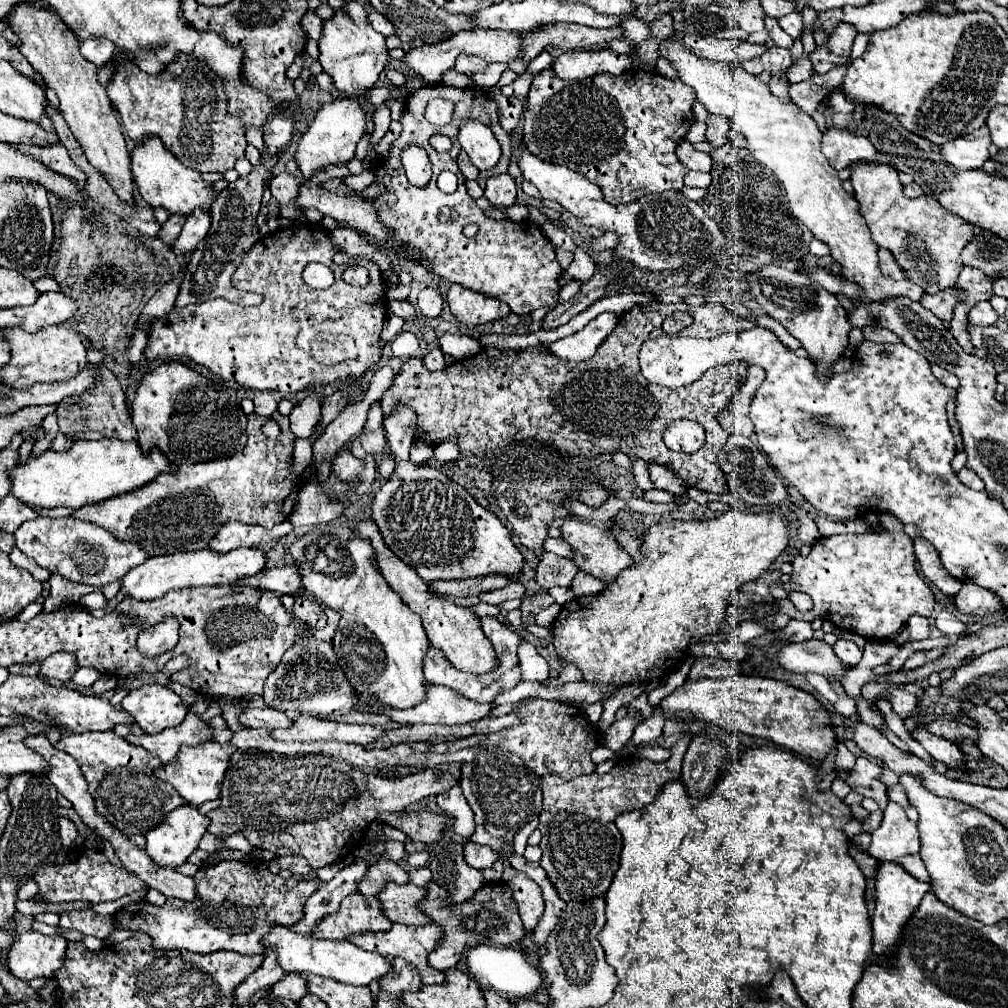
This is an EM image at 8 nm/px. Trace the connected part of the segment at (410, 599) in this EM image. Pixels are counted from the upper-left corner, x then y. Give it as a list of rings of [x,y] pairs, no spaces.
[[[372,520],[362,522],[356,528],[356,534],[360,538],[368,538],[372,542],[372,546],[376,550],[378,568],[384,574],[386,582],[390,584],[390,588],[394,592],[398,592],[402,596],[402,600],[410,606],[412,612],[420,614],[422,626],[424,626],[424,630],[428,634],[430,644],[440,648],[446,654],[446,658],[452,662],[452,666],[456,666],[460,670],[466,670],[466,672],[474,672],[474,674],[490,672],[490,670],[496,668],[498,662],[496,662],[494,648],[490,646],[488,638],[480,630],[480,622],[478,622],[478,616],[474,612],[470,612],[468,608],[456,606],[454,602],[450,602],[444,596],[434,596],[434,592],[430,592],[430,584],[424,582],[418,576],[418,572],[414,572],[414,568],[410,568],[408,564],[398,560],[398,556],[384,544],[384,540],[382,540],[382,536],[380,536],[380,532],[378,532],[378,528],[376,528],[376,524]]]

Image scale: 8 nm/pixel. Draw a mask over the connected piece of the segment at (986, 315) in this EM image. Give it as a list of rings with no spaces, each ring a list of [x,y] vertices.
[[[984,300],[984,302],[978,302],[978,304],[970,310],[968,320],[970,320],[970,324],[988,326],[988,324],[994,324],[994,322],[998,320],[998,312],[990,306],[988,300]]]

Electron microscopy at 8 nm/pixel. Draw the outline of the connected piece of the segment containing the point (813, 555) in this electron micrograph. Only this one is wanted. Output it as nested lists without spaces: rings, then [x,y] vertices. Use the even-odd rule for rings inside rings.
[[[882,514],[882,530],[878,530],[878,532],[868,532],[868,534],[860,534],[860,536],[834,534],[828,538],[820,538],[812,546],[812,552],[808,556],[796,556],[792,560],[792,566],[794,566],[792,582],[786,584],[786,594],[804,592],[812,598],[814,608],[808,612],[798,612],[794,608],[794,604],[790,602],[790,598],[786,596],[784,600],[780,600],[780,604],[776,602],[776,610],[786,612],[790,618],[812,622],[814,616],[822,616],[826,620],[832,620],[840,628],[848,626],[848,630],[852,630],[864,638],[884,640],[884,638],[890,638],[892,634],[896,634],[912,614],[920,614],[926,618],[932,616],[934,596],[932,596],[928,584],[924,582],[924,578],[918,576],[916,558],[914,558],[914,542],[910,536],[906,536],[904,526],[896,516]]]

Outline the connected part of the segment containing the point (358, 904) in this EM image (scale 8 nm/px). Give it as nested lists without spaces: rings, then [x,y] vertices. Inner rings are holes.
[[[352,892],[346,896],[338,908],[338,912],[324,916],[314,926],[314,938],[326,940],[344,940],[354,932],[382,932],[390,930],[392,922],[380,910],[380,902],[376,896],[362,896],[360,892]]]

